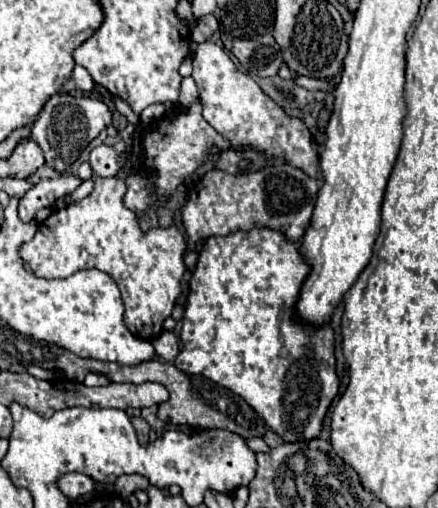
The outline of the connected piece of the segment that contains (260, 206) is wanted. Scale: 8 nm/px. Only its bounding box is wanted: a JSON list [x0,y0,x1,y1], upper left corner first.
[182,164,318,270]

